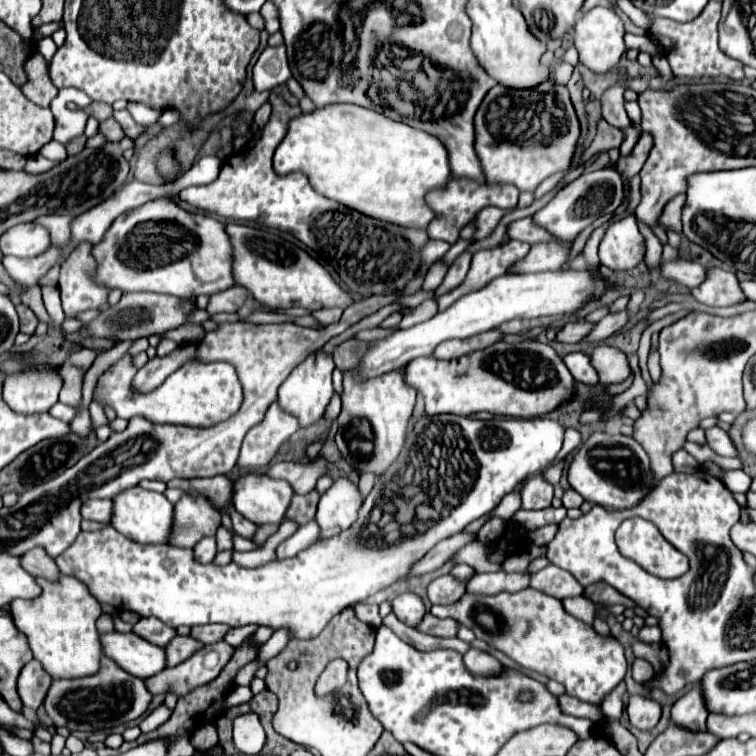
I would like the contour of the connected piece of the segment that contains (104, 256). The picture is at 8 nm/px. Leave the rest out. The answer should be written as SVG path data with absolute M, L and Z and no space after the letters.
M170 197L152 199L128 213L122 213L110 225L108 233L104 235L104 241L92 247L92 257L96 257L94 281L106 289L120 289L122 293L152 291L152 293L166 293L166 295L190 299L198 295L214 295L234 285L234 277L230 269L232 247L228 235L224 233L224 223L208 215L188 213L182 207L178 207Z

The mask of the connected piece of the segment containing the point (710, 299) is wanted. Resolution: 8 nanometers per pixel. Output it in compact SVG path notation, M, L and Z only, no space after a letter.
M708 269L708 279L692 289L692 297L710 307L728 307L746 301L736 275L724 269Z

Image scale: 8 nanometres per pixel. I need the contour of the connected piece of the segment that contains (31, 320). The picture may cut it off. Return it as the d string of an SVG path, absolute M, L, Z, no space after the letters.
M16 305L16 311L18 311L18 317L20 317L20 331L26 333L26 335L32 335L36 325L38 325L36 315L32 313L32 309L28 309L24 305Z

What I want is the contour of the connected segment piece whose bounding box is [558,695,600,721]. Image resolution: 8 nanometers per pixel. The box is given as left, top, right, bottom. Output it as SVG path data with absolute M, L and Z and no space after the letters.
M560 695L560 707L564 713L568 715L576 715L576 717L588 717L590 721L598 721L598 709L592 703L582 703L576 697L568 697L568 695Z

